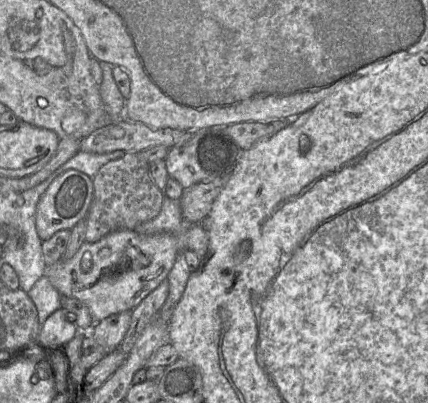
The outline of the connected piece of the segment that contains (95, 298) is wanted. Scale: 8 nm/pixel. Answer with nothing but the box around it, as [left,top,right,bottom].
[44,217,191,321]

